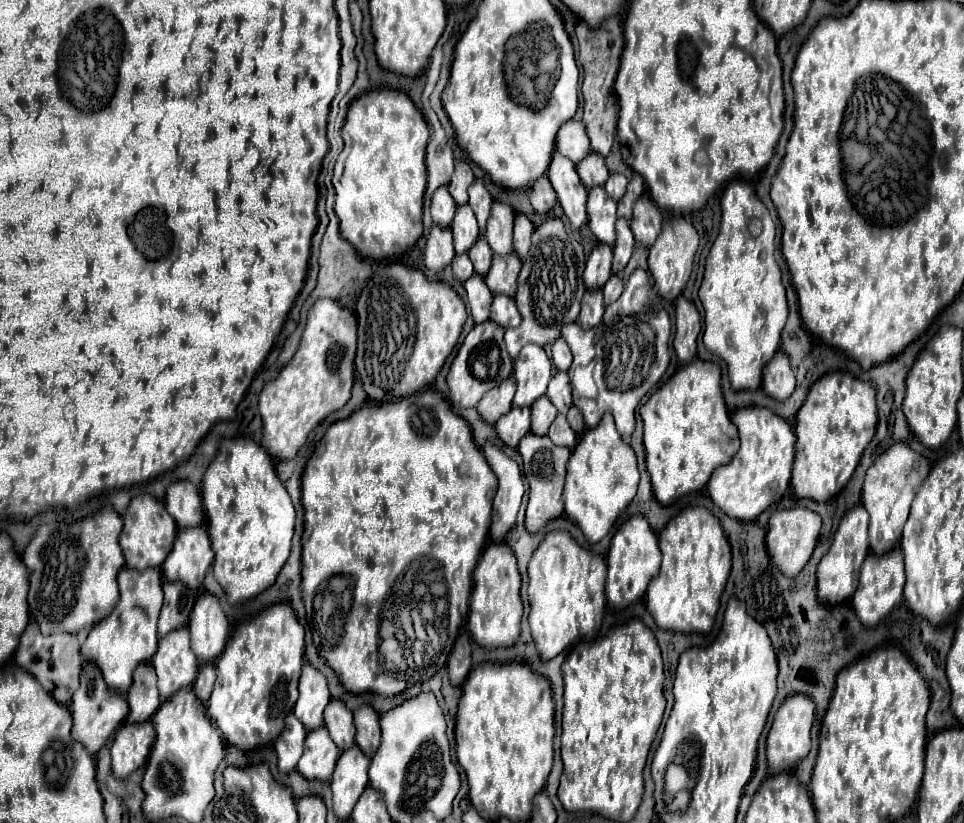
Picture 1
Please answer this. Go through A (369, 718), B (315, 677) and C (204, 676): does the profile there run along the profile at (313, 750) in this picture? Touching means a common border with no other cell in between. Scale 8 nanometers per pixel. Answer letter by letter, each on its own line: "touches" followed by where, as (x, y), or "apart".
A: apart
B: touches (315, 728)
C: apart

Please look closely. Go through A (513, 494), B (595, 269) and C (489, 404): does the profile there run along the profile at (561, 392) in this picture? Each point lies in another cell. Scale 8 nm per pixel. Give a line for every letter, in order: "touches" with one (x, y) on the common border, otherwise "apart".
A: apart
B: apart
C: apart

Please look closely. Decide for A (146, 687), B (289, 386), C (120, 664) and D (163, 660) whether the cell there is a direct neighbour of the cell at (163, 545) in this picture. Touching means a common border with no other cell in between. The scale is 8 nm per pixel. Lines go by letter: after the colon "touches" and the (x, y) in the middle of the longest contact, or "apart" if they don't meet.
A: apart
B: apart
C: touches (142, 568)
D: apart

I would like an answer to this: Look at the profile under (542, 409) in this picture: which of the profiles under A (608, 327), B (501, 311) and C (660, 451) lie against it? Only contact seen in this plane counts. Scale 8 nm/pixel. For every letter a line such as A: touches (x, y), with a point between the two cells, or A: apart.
A: apart
B: apart
C: apart

